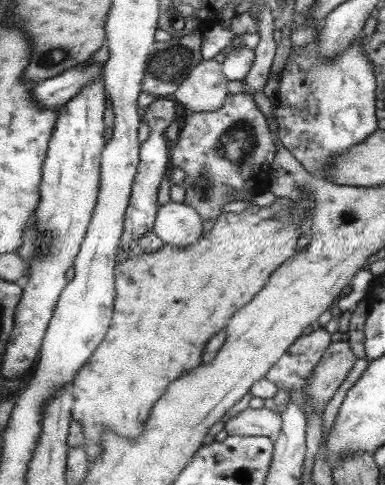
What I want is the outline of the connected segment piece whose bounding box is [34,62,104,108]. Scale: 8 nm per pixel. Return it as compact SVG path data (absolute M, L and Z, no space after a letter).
M93 62L80 69L72 68L60 75L34 83L34 97L46 108L63 107L80 89L98 77L104 78L104 63Z

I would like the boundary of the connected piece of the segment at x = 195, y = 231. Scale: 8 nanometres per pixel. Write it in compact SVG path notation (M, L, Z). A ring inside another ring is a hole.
M170 201L159 208L153 232L164 243L188 247L204 238L203 222L192 206Z

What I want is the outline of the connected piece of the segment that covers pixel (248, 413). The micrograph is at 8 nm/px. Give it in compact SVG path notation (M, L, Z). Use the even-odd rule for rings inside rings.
M247 407L224 424L228 436L267 436L275 438L280 431L284 420L281 413L268 408L251 409Z

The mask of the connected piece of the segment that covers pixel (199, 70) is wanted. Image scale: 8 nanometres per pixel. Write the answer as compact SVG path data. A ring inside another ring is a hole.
M202 59L192 70L190 70L188 78L178 86L176 92L173 92L171 97L175 101L182 103L185 106L187 113L214 112L222 108L222 102L224 102L226 96L229 95L229 92L226 90L226 83L228 81L226 75L222 73L220 62L217 62L214 59Z

